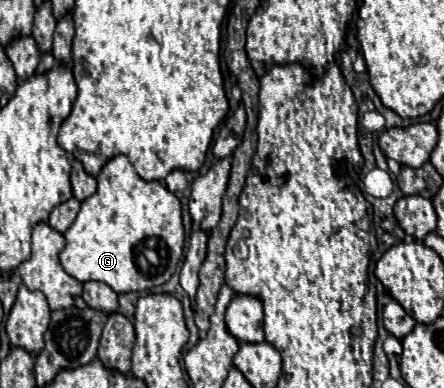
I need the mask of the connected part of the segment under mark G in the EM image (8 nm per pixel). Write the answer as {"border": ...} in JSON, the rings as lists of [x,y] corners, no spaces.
{"border":[[[114,156],[98,174],[98,190],[82,202],[74,224],[66,230],[66,248],[60,252],[60,264],[78,282],[104,282],[116,294],[146,292],[162,286],[176,272],[184,248],[184,226],[180,200],[160,182],[144,182],[126,156]]]}

